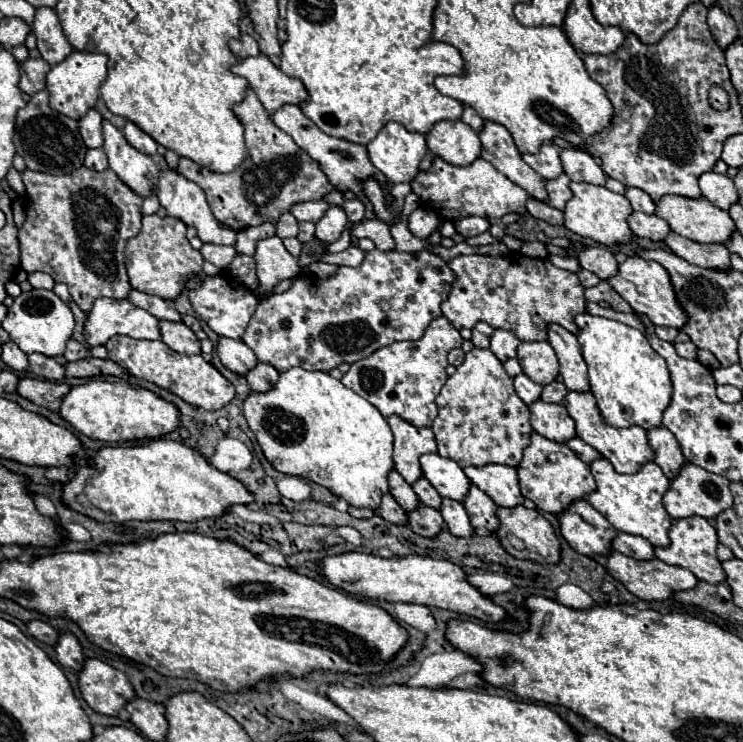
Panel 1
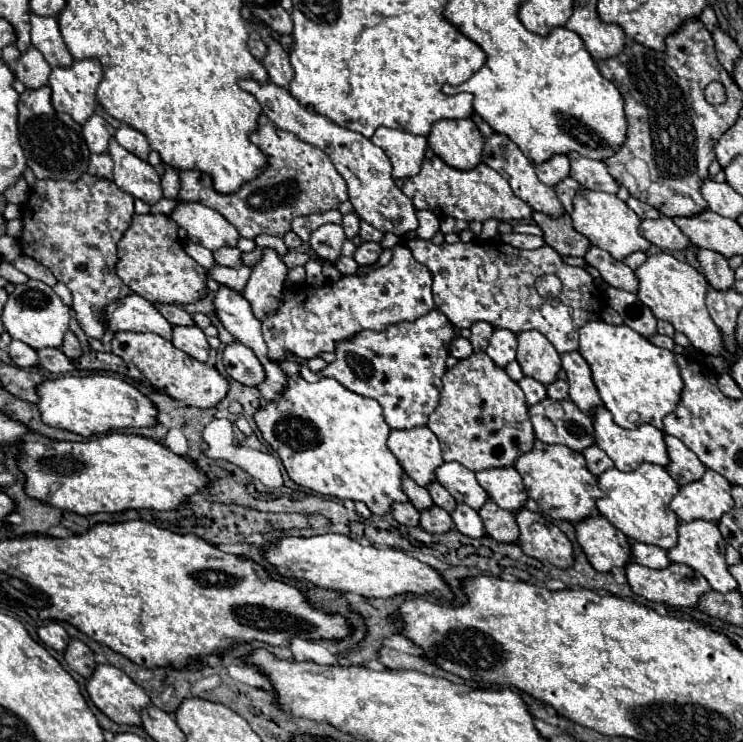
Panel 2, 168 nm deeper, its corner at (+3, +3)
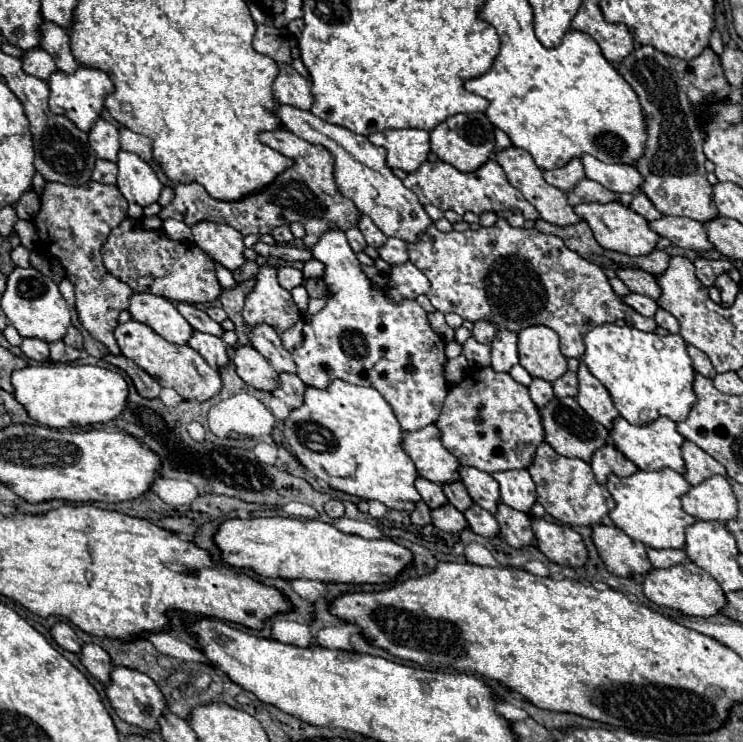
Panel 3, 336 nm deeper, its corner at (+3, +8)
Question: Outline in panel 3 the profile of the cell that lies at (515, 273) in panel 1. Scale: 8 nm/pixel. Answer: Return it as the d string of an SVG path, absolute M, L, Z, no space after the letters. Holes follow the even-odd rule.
M499 218L497 224L491 228L467 230L467 232L453 230L445 234L445 232L439 232L435 226L429 226L427 232L423 232L417 238L417 242L407 244L407 250L409 250L409 260L429 278L431 290L427 298L439 312L443 314L453 312L469 322L489 320L497 328L501 330L505 328L511 332L519 332L527 326L543 324L559 334L561 352L567 358L583 356L583 332L589 332L597 324L607 324L621 318L629 326L643 332L655 332L657 328L657 322L653 318L645 318L637 314L633 308L629 308L619 300L607 276L597 264L583 260L577 252L571 252L557 236L541 234L535 228L531 230L511 228L503 218Z

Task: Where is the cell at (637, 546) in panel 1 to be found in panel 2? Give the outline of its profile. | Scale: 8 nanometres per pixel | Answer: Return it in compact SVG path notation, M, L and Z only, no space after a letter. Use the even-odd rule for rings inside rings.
M631 543L633 549L633 561L651 569L665 569L667 565L671 565L667 551L655 545L645 545L645 543Z

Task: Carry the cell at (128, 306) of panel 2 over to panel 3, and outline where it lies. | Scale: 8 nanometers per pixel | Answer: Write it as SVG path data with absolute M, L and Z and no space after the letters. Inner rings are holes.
M135 292L129 300L129 314L133 320L147 324L159 336L173 344L187 344L193 328L179 316L177 308L171 300L163 296L155 296L149 292Z

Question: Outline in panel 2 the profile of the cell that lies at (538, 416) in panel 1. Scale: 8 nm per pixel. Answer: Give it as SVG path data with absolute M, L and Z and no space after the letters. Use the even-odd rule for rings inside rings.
M545 399L533 407L529 407L531 413L531 423L535 429L535 437L543 443L557 443L565 445L571 451L581 453L583 449L595 445L595 435L593 435L593 419L577 409L573 401L563 401L563 411L565 417L551 421L545 415L545 407L551 401Z

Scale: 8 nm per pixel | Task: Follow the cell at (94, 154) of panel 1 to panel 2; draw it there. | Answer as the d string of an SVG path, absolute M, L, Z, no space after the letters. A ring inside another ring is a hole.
M93 153L91 155L91 161L89 161L89 169L87 173L99 177L99 179L113 179L113 161L109 155L97 155Z

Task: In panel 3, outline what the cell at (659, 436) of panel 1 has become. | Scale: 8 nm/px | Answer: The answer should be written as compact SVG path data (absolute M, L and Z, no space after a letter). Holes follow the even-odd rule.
M685 440L683 446L681 446L681 456L685 460L685 474L683 478L695 486L699 482L703 482L705 478L713 476L713 474L721 474L725 476L725 468L715 460L711 458L707 452L703 452L699 446L695 446L693 442Z

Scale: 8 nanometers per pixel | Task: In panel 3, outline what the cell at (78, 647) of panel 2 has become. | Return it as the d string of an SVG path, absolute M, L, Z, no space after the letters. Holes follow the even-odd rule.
M83 644L79 656L81 656L81 664L89 670L91 676L99 678L99 682L103 682L103 684L109 682L109 672L111 672L113 664L111 664L111 658L107 656L107 652L101 646Z

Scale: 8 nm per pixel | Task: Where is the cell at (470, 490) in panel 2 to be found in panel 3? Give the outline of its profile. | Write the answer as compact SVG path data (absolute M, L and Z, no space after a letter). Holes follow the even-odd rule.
M461 466L457 472L473 502L493 514L499 504L499 484L491 478L491 474L471 466Z

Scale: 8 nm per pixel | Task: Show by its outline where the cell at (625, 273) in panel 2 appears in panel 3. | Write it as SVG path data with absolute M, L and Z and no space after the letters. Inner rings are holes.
M619 268L617 270L617 278L631 290L637 294L645 294L653 300L659 298L659 286L655 284L655 278L649 272L637 270L637 268Z

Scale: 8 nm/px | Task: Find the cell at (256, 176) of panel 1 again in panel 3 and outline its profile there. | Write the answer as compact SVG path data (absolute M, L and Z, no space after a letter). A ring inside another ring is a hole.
M279 128L279 130L271 130L271 132L261 132L259 140L281 152L283 156L293 160L293 166L287 168L285 172L281 172L271 184L267 184L265 188L261 188L259 192L247 194L241 200L235 202L223 202L223 200L215 200L207 194L207 190L197 184L197 182L189 182L189 184L177 184L175 186L175 198L171 200L171 204L167 204L161 212L159 218L167 220L167 218L175 218L185 222L187 226L199 222L199 204L205 206L211 214L209 220L215 222L225 222L229 226L233 226L237 232L241 232L243 236L247 234L269 234L273 228L283 226L283 224L291 224L291 222L301 222L307 230L305 236L305 244L313 246L315 240L319 240L319 236L331 228L337 226L339 230L349 230L351 226L357 226L361 212L355 208L355 204L345 198L337 184L335 184L335 176L333 176L333 156L319 144L309 144L303 138L297 138L295 134Z

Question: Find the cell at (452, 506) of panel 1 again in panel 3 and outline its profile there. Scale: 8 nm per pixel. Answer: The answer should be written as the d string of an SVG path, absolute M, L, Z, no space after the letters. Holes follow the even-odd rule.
M473 504L473 506L467 508L463 514L465 514L465 518L467 518L469 528L471 528L475 534L479 534L479 536L489 536L489 538L497 534L499 524L497 524L495 516L493 516L491 512L483 510L481 506Z

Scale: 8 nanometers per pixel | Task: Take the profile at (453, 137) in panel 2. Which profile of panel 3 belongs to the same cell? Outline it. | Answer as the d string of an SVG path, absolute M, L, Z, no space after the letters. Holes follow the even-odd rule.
M455 114L441 122L435 130L431 130L431 150L439 156L439 160L455 166L461 172L473 172L481 164L485 164L495 152L495 136L493 124L485 114Z

